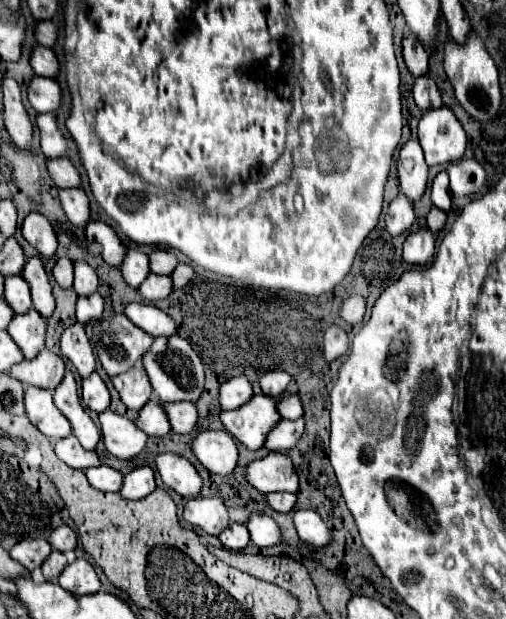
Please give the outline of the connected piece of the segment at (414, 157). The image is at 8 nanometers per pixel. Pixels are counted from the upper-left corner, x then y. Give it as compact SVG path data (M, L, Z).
M407 141L401 147L397 171L399 171L401 193L405 193L411 201L417 201L425 193L427 171L429 171L419 141Z

